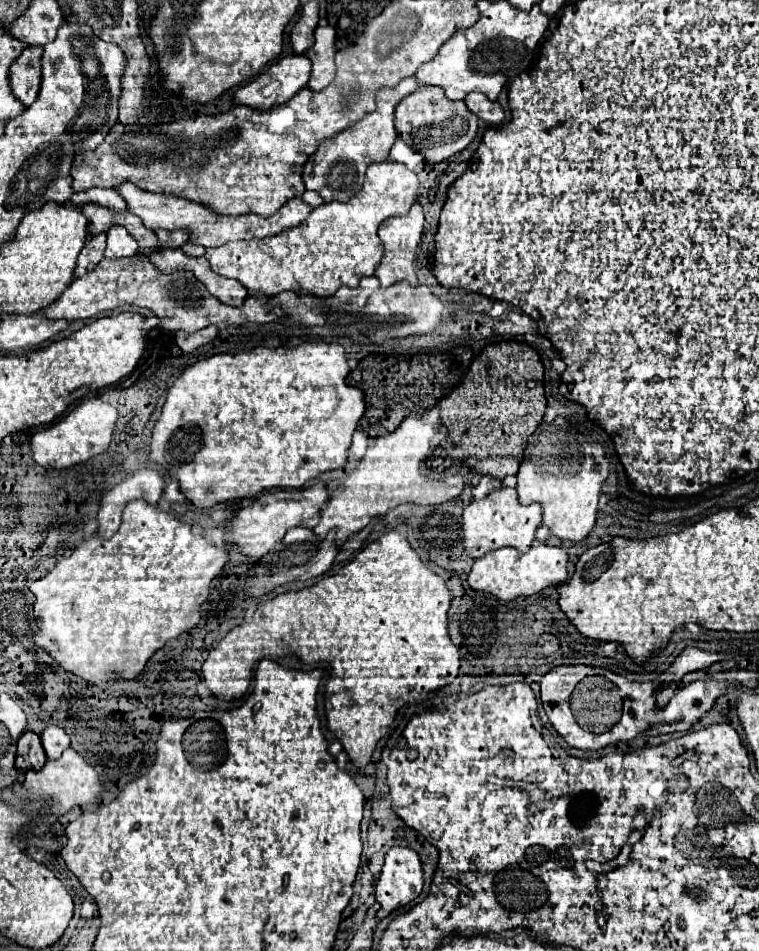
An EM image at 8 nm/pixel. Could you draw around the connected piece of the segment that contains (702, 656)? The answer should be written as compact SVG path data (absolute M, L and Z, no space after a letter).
M685 648L685 650L677 656L677 660L673 662L671 670L665 672L665 674L658 675L657 682L661 686L677 682L677 680L683 678L685 674L695 672L695 670L703 670L703 668L709 668L711 664L722 661L725 658L725 652L711 652L699 648Z

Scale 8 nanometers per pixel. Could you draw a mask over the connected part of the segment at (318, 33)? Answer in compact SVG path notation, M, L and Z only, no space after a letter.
M319 26L315 30L315 44L305 52L311 60L311 78L307 88L313 92L321 92L335 78L335 36L337 30L333 26Z

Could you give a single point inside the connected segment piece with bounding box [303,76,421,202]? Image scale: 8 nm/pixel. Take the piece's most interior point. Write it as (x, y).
(336, 171)

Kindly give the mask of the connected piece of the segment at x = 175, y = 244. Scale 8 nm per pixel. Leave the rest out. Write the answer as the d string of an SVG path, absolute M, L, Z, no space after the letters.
M155 230L159 244L162 248L181 248L189 238L189 232L187 230Z

